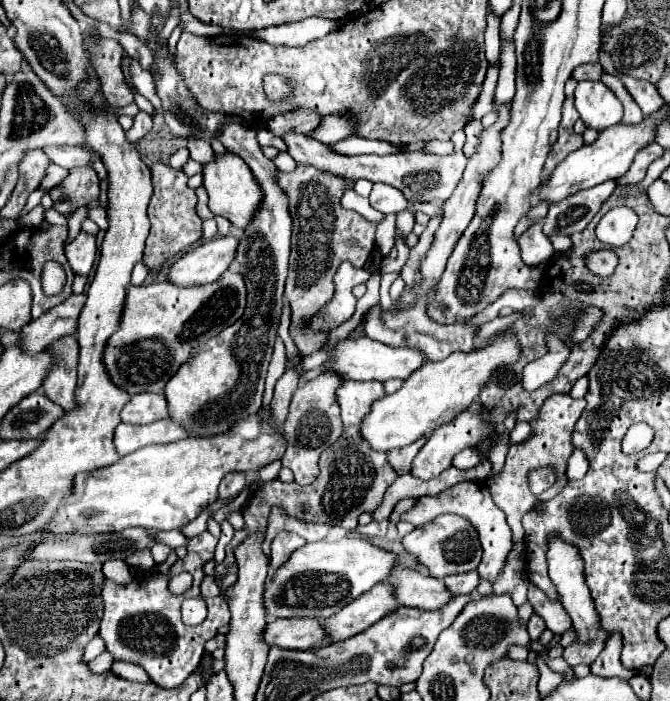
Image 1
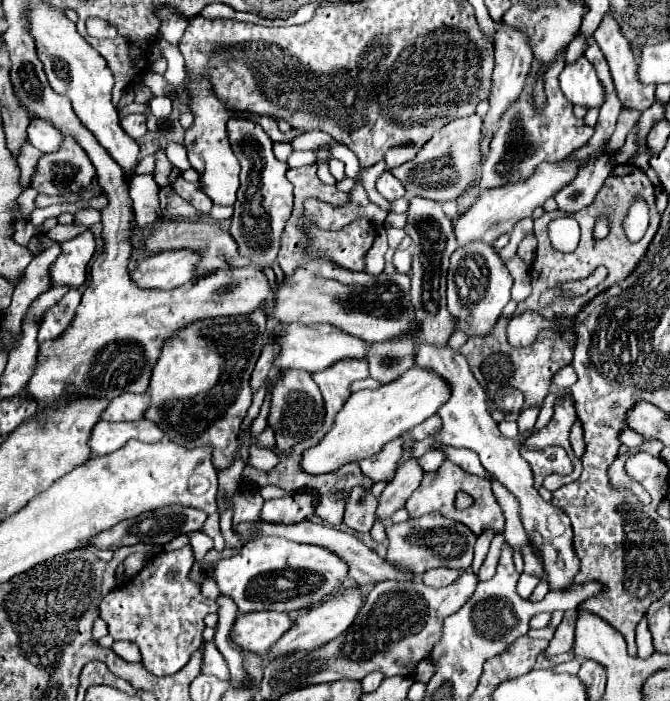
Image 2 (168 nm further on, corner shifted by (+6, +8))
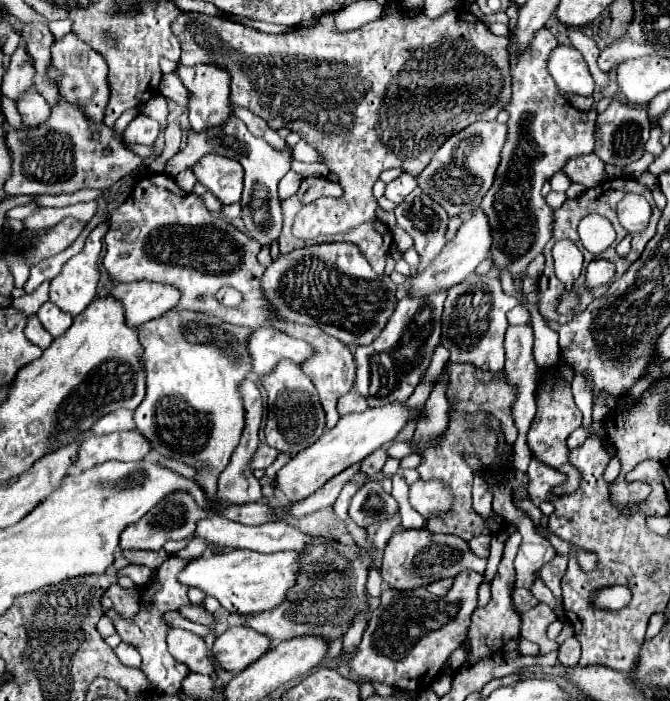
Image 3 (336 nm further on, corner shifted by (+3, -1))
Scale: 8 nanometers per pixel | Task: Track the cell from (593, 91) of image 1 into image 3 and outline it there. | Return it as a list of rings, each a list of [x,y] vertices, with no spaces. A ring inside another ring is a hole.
[[[558,46],[556,52],[552,52],[550,56],[548,72],[564,94],[574,94],[584,98],[594,94],[596,86],[594,78],[590,76],[588,64],[584,62],[582,54],[576,48]]]

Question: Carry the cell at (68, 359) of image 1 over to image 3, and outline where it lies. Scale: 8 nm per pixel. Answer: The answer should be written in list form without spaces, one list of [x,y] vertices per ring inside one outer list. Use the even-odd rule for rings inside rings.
[[[52,302],[42,304],[40,310],[36,312],[36,316],[40,318],[42,326],[44,326],[54,338],[62,336],[62,334],[70,328],[70,324],[72,324],[72,320],[74,320],[68,312],[62,312],[62,310],[56,308]]]

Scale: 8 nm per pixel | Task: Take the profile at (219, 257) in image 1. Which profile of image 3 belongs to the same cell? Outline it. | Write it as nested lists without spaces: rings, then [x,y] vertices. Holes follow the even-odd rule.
[[[148,280],[116,284],[110,294],[122,300],[130,326],[140,326],[148,320],[160,318],[162,314],[174,310],[180,300],[180,290],[176,286]]]

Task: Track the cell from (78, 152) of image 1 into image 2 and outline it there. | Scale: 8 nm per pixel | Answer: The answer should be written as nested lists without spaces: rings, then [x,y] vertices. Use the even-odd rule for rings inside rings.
[[[29,115],[27,139],[43,153],[53,153],[61,145],[61,133],[53,127],[53,123],[47,119],[33,119],[33,115]]]

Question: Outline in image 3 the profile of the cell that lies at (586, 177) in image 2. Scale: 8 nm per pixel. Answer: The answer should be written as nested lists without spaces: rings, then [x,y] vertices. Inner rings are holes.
[[[596,154],[578,156],[578,158],[570,160],[566,164],[564,172],[572,178],[572,182],[584,184],[586,188],[594,188],[608,178],[604,172],[604,162]]]

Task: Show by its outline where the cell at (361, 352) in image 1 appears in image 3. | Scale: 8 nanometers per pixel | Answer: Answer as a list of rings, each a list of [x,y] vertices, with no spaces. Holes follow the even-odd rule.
[[[256,328],[248,342],[248,350],[256,376],[270,374],[284,358],[300,366],[314,356],[314,348],[308,342],[292,338],[276,328]]]

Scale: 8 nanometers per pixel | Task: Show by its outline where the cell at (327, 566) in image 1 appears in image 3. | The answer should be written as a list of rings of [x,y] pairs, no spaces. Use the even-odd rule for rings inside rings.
[[[230,550],[224,554],[210,554],[210,556],[200,556],[196,560],[192,560],[178,576],[178,580],[186,586],[196,586],[200,590],[204,590],[210,596],[216,596],[218,602],[232,614],[242,614],[242,616],[250,616],[250,614],[260,614],[266,610],[272,610],[276,606],[280,606],[286,600],[288,590],[292,590],[296,586],[296,580],[300,576],[300,552],[274,552],[274,554],[260,554],[260,552],[252,552],[252,550]]]

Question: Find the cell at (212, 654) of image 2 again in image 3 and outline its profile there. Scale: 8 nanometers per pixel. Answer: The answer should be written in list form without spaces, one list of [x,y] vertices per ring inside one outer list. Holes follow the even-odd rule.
[[[170,628],[168,648],[170,648],[170,654],[178,662],[184,662],[192,672],[206,674],[206,676],[212,676],[216,672],[216,664],[210,658],[210,650],[200,636],[188,630]]]

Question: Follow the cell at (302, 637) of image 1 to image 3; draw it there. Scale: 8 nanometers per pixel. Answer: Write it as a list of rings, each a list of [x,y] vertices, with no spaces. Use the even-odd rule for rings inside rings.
[[[230,626],[222,636],[216,638],[212,646],[214,660],[230,670],[242,672],[252,662],[256,662],[264,652],[270,650],[272,640],[248,626]]]

